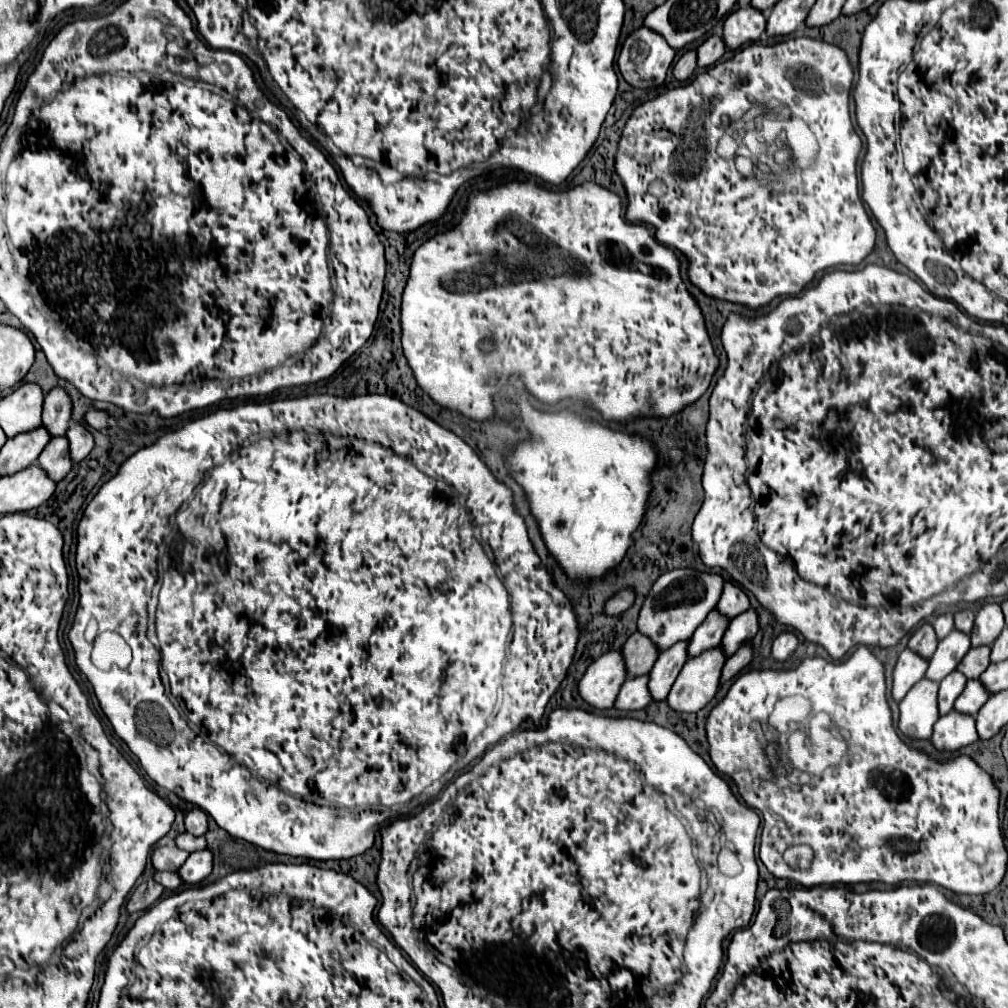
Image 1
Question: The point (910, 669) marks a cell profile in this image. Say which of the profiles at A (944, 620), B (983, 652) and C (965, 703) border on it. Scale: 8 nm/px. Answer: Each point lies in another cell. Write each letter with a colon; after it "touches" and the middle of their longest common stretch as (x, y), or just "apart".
A: apart
B: apart
C: apart

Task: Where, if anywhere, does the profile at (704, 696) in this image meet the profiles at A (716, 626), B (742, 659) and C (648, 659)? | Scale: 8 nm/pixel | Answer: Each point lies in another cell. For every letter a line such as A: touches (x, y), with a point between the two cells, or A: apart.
A: touches (703, 651)
B: touches (721, 670)
C: apart

